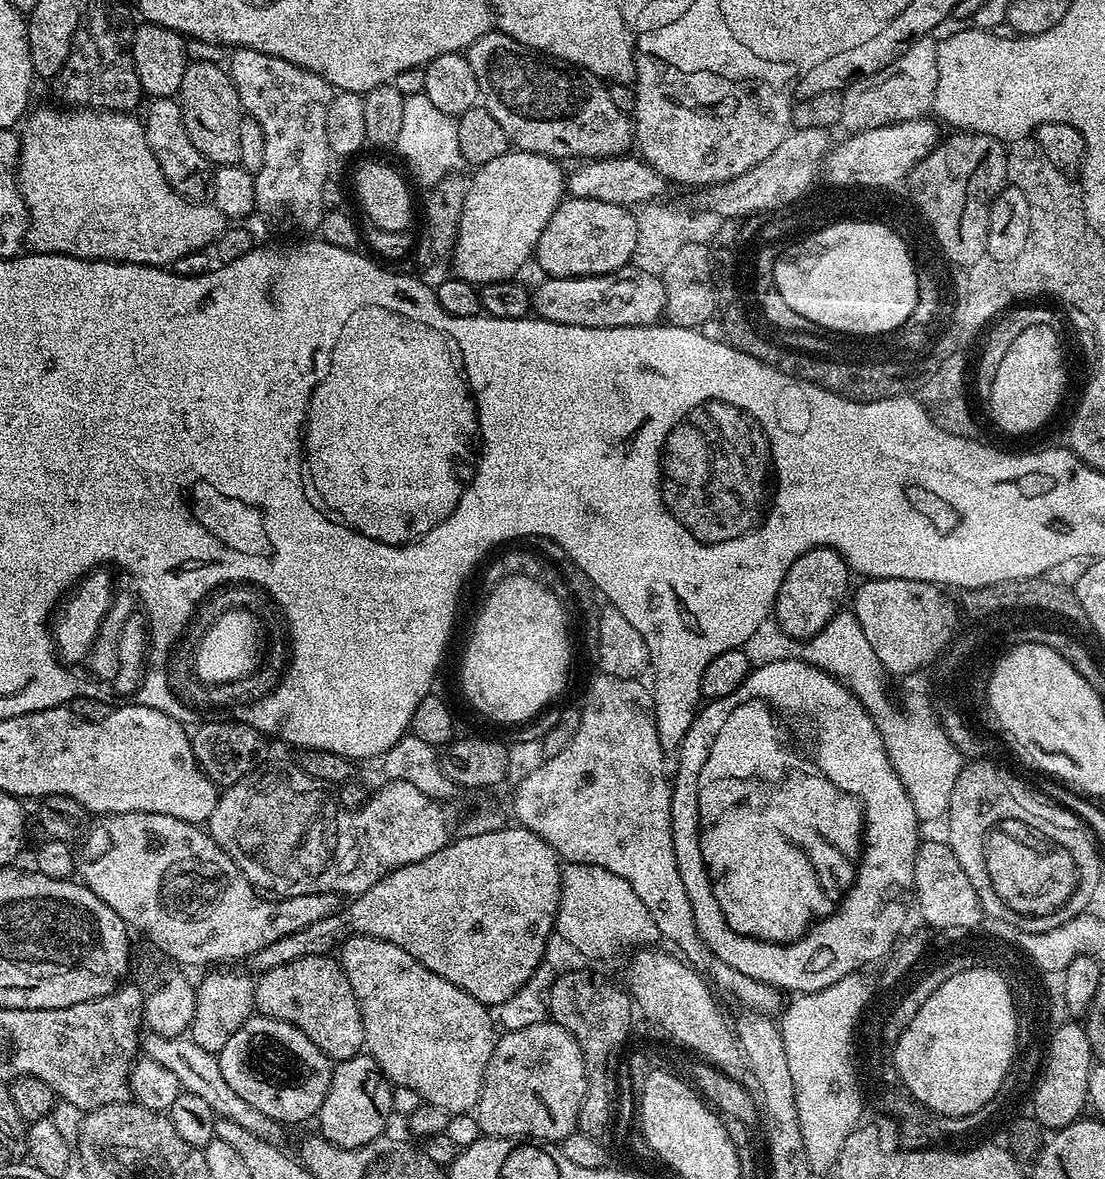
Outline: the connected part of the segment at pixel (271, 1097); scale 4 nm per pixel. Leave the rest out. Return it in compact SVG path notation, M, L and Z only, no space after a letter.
M259 1014L252 1015L238 1034L222 1046L218 1059L222 1075L234 1094L281 1126L300 1124L319 1113L326 1090L330 1090L334 1067L328 1055L318 1050L298 1026Z

